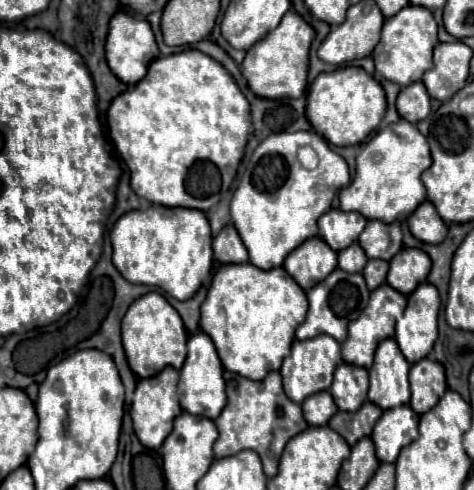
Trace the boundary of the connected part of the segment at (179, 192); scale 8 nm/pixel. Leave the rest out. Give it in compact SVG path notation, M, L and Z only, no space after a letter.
M184 50L154 60L146 78L112 100L108 128L122 162L130 170L130 186L140 198L168 208L182 206L208 212L230 188L244 156L250 134L250 104L220 62L198 50Z

